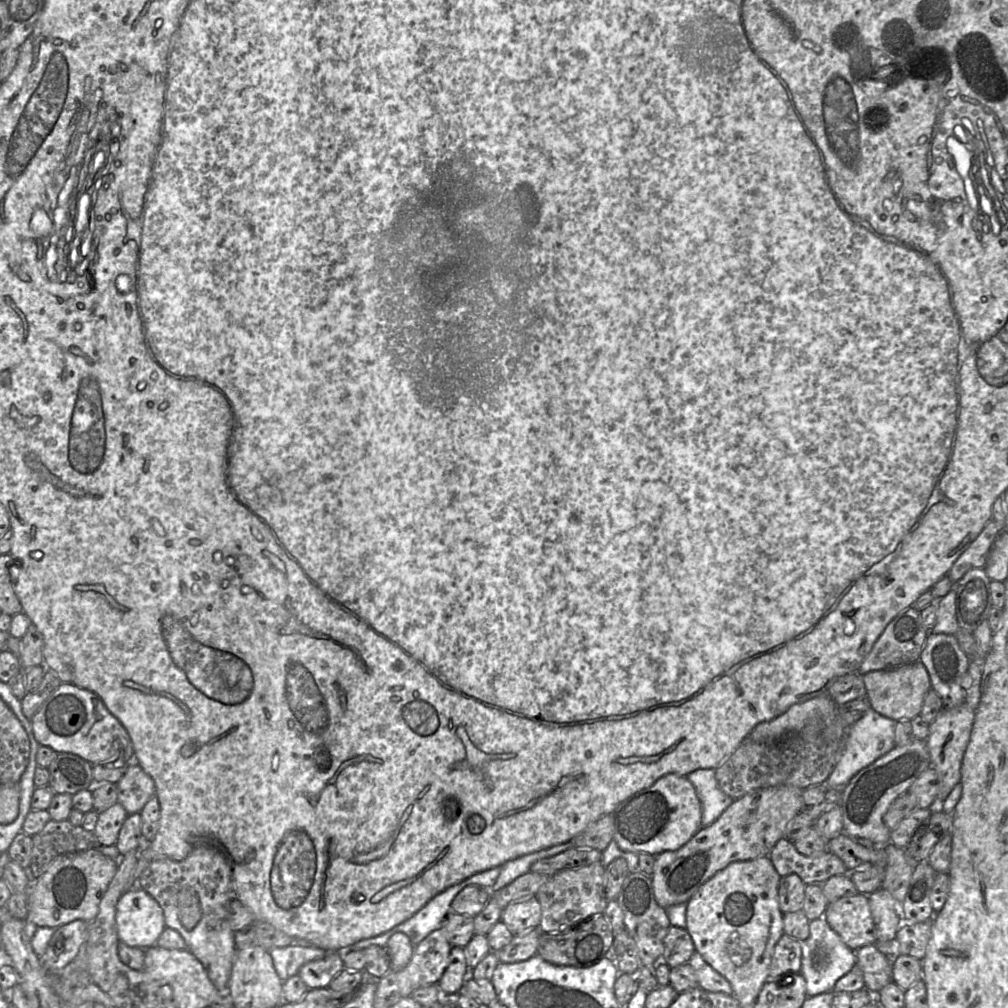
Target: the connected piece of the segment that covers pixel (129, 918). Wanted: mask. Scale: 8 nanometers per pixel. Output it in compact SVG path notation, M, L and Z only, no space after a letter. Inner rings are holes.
M140 887L122 894L117 903L115 920L119 941L142 949L157 945L166 927L163 909Z

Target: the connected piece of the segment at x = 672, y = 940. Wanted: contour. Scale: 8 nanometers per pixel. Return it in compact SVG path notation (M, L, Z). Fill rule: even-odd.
M671 927L664 938L662 960L674 968L687 963L695 952L691 936L685 928Z

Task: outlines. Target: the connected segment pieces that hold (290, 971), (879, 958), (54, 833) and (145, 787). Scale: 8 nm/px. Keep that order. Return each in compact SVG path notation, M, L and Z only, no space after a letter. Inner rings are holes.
M295 942L292 945L274 948L269 951L275 970L284 982L293 975L298 974L300 968L314 960L322 959L327 951L304 942Z
M876 945L863 946L855 951L856 966L863 973L865 989L878 993L892 981L892 962Z
M50 819L44 828L32 836L30 867L36 878L40 878L50 863L59 855L76 853L100 845L94 831L87 831L81 825L75 826L68 819Z
M131 762L117 783L118 802L128 814L140 813L155 795L155 783L140 765Z

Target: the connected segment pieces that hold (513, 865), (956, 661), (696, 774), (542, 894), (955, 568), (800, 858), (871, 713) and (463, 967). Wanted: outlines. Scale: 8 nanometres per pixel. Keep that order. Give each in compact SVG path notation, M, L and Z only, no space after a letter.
M566 842L533 852L503 864L500 873L490 891L497 891L513 882L519 876L530 872L533 863L543 858L552 857L572 847L572 842Z
M929 632L919 661L926 667L932 689L941 697L944 708L955 708L966 704L967 675L971 662L952 634Z
M697 769L686 778L694 785L702 805L701 826L707 827L733 803L733 799L719 787L715 769Z
M599 862L557 872L540 887L536 897L541 905L541 933L574 930L592 917L604 913L608 902L605 868Z
M993 519L983 528L978 537L963 551L947 573L953 582L960 580L973 568L984 568L989 552L1003 530Z
M781 838L769 853L773 866L781 876L797 874L806 884L823 884L834 875L849 874L844 862L830 852L806 856L797 851L793 841Z
M869 707L859 720L848 727L841 756L825 782L827 786L842 790L856 773L892 750L896 746L896 722Z
M453 946L449 955L449 964L438 982L443 997L447 999L455 998L461 992L469 972L465 948Z

